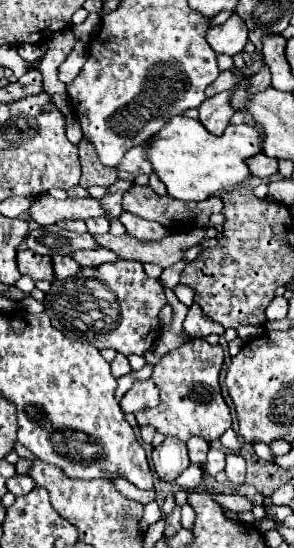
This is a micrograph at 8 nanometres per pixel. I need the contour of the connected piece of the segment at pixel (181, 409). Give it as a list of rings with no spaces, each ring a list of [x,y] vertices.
[[[195,338],[181,348],[165,354],[153,372],[153,380],[161,388],[161,404],[153,410],[137,412],[139,426],[153,426],[165,436],[177,436],[187,442],[191,436],[201,436],[207,442],[219,440],[221,434],[231,428],[231,412],[225,404],[219,388],[219,370],[223,364],[223,348]]]

